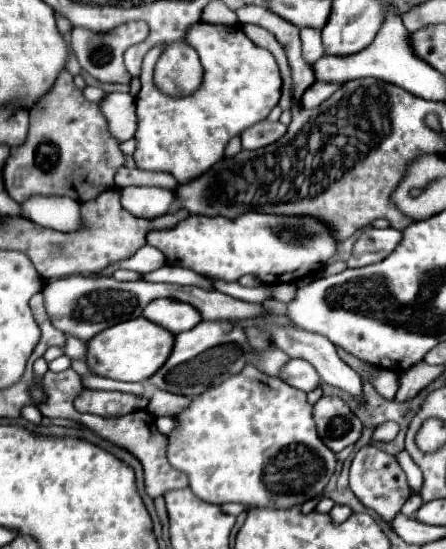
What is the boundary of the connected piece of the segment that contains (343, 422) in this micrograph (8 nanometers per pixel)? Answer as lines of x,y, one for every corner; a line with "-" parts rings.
321,397
315,403
315,423
319,437
333,453
339,453
347,445
353,445
361,437
361,421
339,397

